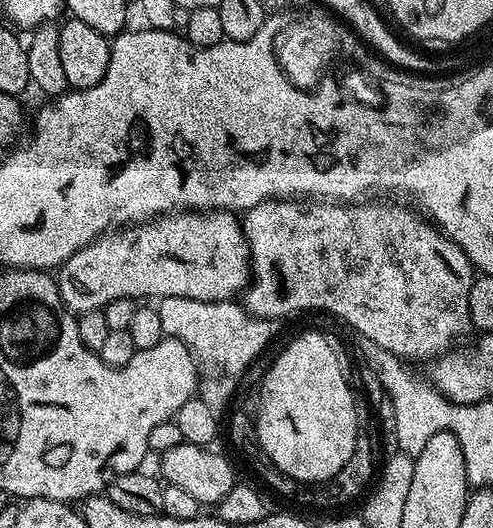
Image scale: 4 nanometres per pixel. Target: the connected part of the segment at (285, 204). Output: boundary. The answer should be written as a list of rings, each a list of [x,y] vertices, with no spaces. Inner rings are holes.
[[[265,200],[257,204],[247,210],[241,218],[243,235],[251,253],[251,277],[241,298],[243,306],[257,317],[276,320],[283,320],[286,314],[295,314],[298,310],[324,310],[327,314],[336,314],[337,317],[344,318],[360,334],[360,339],[370,342],[372,346],[385,348],[385,352],[391,352],[401,360],[434,360],[439,355],[447,353],[460,341],[458,338],[466,330],[472,329],[469,292],[471,285],[475,283],[477,271],[471,265],[469,256],[465,256],[465,252],[461,252],[461,248],[453,244],[453,240],[446,238],[438,226],[426,217],[420,216],[414,209],[411,210],[406,210],[403,206],[382,206],[379,200],[371,200],[366,204],[340,204],[334,200]]]

